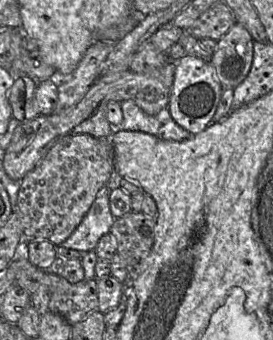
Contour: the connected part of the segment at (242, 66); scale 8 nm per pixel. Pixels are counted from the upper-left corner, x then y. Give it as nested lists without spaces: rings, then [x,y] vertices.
[[[237,22],[217,41],[211,64],[223,90],[234,90],[249,74],[253,41],[248,30]]]

